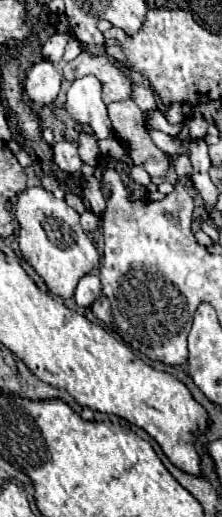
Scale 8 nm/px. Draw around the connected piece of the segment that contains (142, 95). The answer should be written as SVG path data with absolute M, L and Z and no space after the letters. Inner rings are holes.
M141 84L133 86L133 96L131 96L131 98L133 98L133 102L143 110L145 116L147 116L149 112L155 112L155 110L157 110L157 102L155 102L151 90L147 90L147 88L141 86Z

